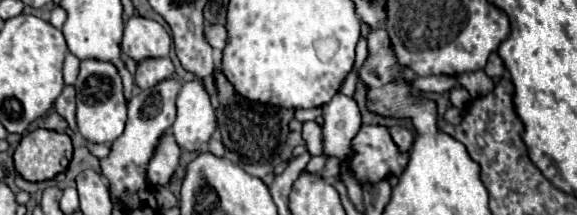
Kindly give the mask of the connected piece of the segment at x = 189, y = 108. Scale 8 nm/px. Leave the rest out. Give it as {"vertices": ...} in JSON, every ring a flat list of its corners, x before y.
{"vertices":[[197,78,185,82,177,96,177,118,171,126,179,148,199,152,201,146,209,142,215,126,215,112,203,82]]}

